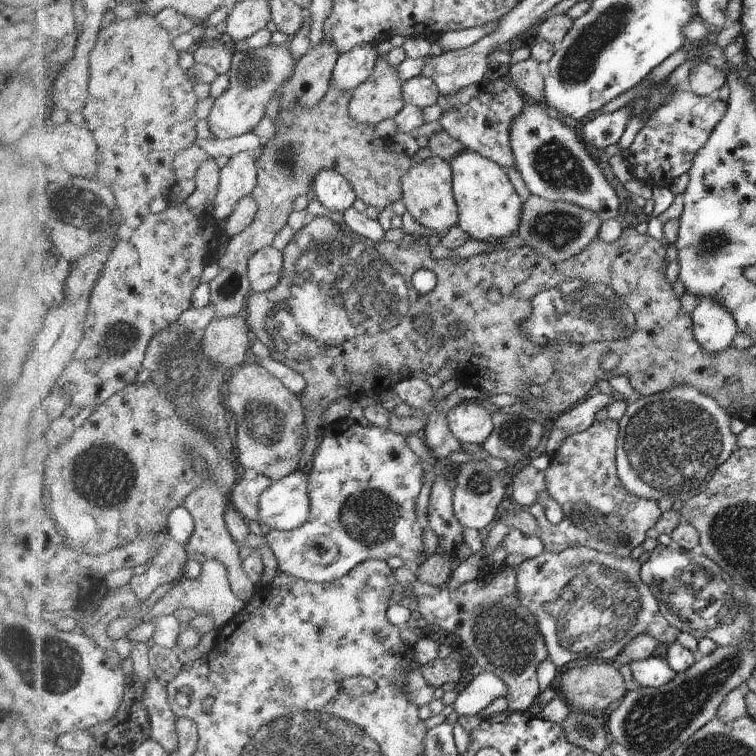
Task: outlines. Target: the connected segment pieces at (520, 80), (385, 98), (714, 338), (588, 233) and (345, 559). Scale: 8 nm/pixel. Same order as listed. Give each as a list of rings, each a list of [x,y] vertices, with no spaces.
[[[534,58],[512,65],[508,79],[526,99],[532,98],[538,104],[544,102],[544,78]]]
[[[378,55],[377,58],[372,75],[353,91],[349,103],[349,116],[353,120],[374,126],[396,117],[406,104],[397,68],[391,66],[386,57]]]
[[[702,297],[690,316],[693,336],[707,353],[717,353],[732,346],[739,331],[733,314],[724,305],[712,297]]]
[[[537,195],[526,199],[521,213],[521,226],[515,233],[536,253],[551,261],[554,266],[579,254],[597,238],[602,220],[593,212],[565,201],[548,201]]]
[[[352,422],[346,430],[342,432],[328,432],[323,430],[321,432],[321,440],[317,445],[315,451],[315,458],[313,466],[308,472],[310,500],[311,500],[311,514],[309,520],[294,531],[280,531],[279,529],[272,529],[268,535],[269,544],[279,562],[279,570],[282,573],[306,580],[314,583],[332,583],[334,580],[348,575],[358,564],[365,562],[367,559],[379,559],[388,561],[389,558],[398,557],[407,565],[414,565],[416,560],[420,558],[424,552],[424,530],[419,524],[419,510],[417,508],[417,501],[423,486],[424,468],[419,460],[419,457],[412,452],[409,445],[406,443],[408,435],[393,434],[386,427],[376,426],[362,426],[362,424]]]

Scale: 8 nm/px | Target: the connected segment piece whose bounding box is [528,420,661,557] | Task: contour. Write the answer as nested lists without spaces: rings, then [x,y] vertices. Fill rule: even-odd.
[[[607,420],[594,424],[567,437],[552,456],[551,464],[543,468],[547,481],[547,494],[564,511],[560,524],[551,524],[546,518],[543,504],[535,503],[528,511],[536,518],[541,529],[541,542],[547,552],[560,553],[569,547],[589,547],[620,557],[640,546],[646,532],[661,516],[658,503],[653,499],[635,496],[622,485],[617,472],[617,444],[620,424]]]

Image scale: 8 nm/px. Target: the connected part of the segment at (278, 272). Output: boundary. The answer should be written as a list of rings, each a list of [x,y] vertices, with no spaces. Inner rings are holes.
[[[274,246],[260,250],[248,263],[249,278],[255,293],[277,288],[284,272],[284,253]]]

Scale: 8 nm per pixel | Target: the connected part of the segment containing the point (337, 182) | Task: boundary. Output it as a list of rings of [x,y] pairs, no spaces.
[[[322,168],[312,176],[310,189],[314,191],[314,198],[331,213],[344,213],[357,199],[348,180],[330,168]]]

